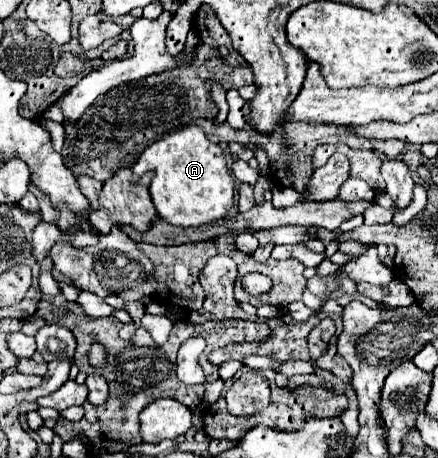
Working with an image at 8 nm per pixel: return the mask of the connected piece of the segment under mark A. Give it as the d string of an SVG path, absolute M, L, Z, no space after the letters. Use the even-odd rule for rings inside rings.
M186 126L162 140L152 142L138 162L131 167L134 182L148 171L154 171L150 196L160 218L172 226L204 226L226 218L234 206L234 176L226 166L222 148L210 142L200 126Z

